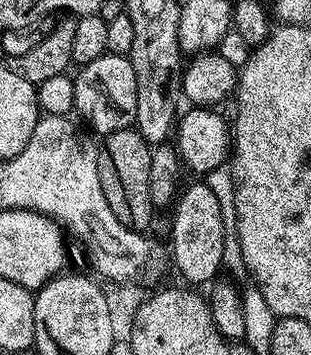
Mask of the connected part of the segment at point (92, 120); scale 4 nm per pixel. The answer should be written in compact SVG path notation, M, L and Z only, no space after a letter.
M108 54L82 65L76 72L79 73L74 73L73 76L74 111L77 116L79 112L78 119L83 119L92 133L99 132L98 135L104 137L110 132L125 130L134 125L137 114L137 78L133 74L133 66L128 57Z

